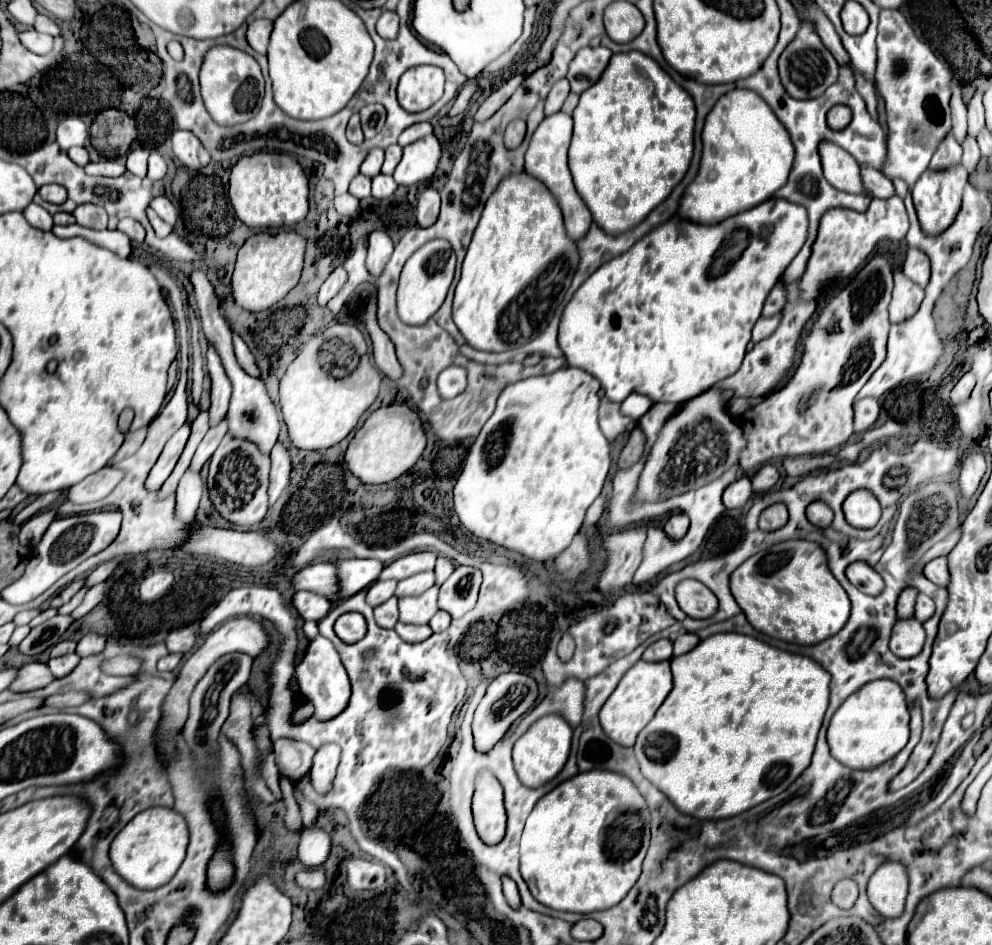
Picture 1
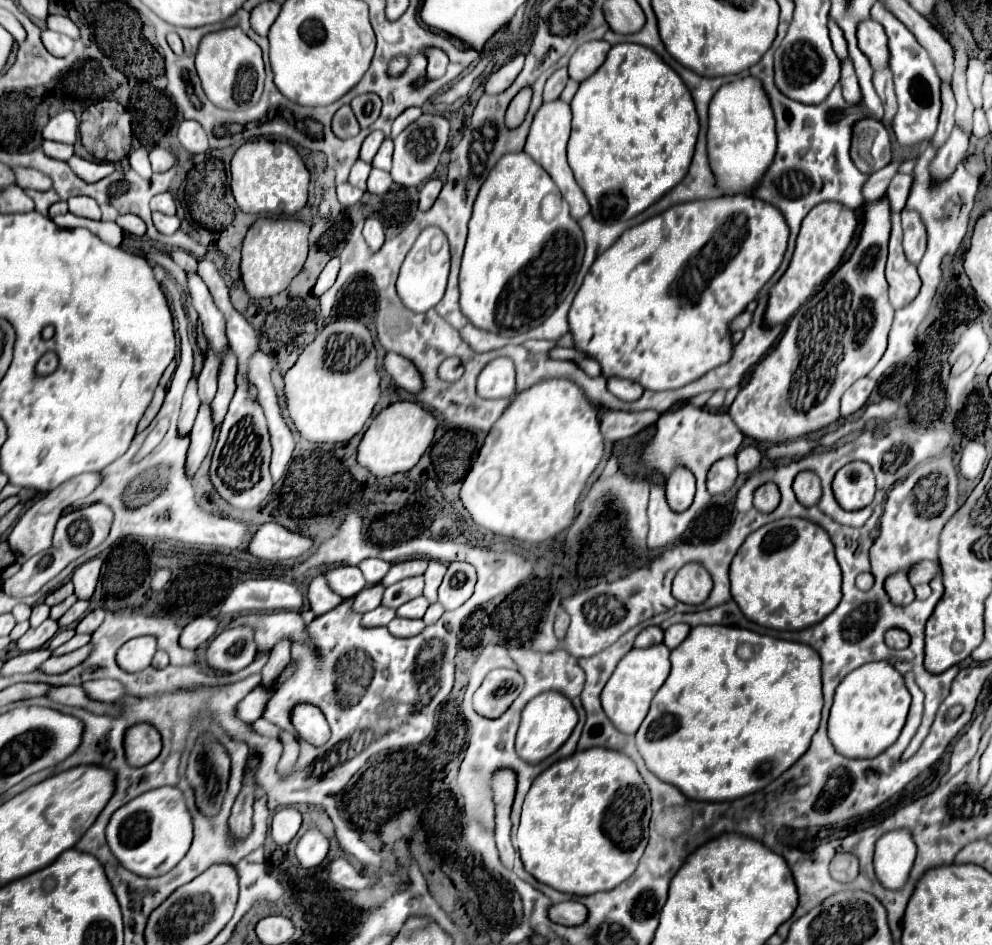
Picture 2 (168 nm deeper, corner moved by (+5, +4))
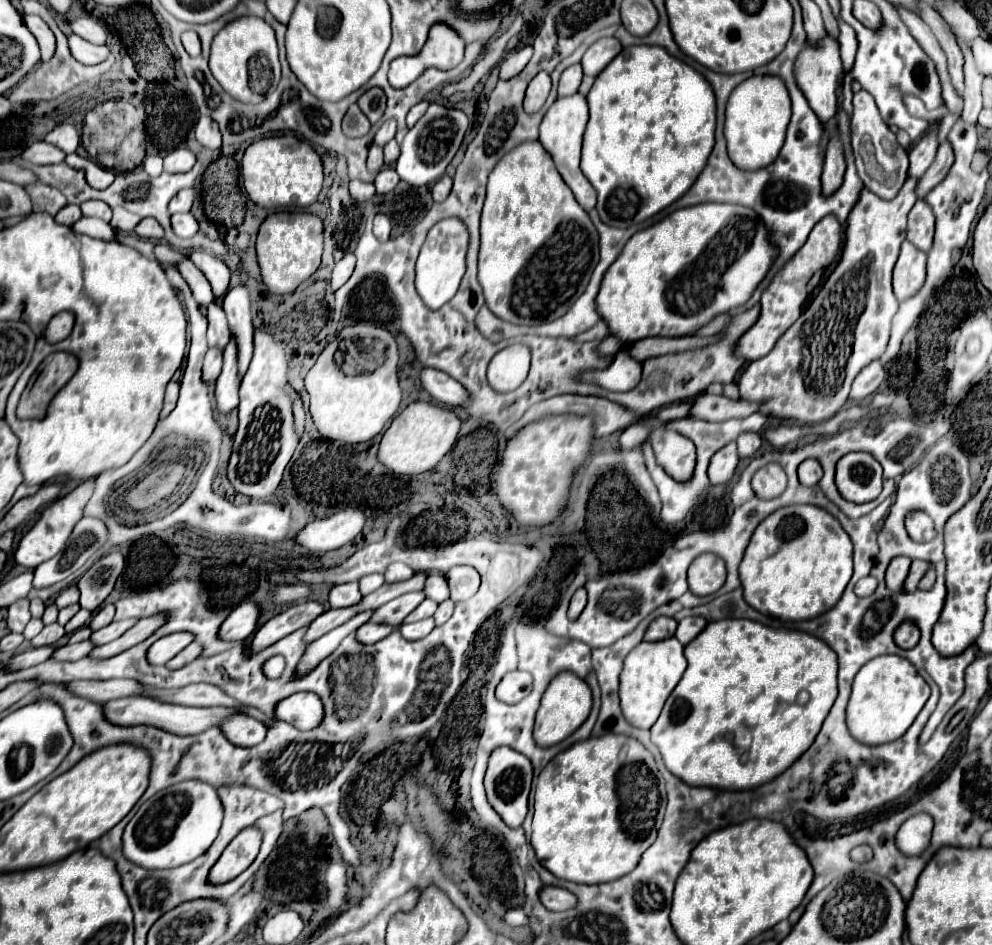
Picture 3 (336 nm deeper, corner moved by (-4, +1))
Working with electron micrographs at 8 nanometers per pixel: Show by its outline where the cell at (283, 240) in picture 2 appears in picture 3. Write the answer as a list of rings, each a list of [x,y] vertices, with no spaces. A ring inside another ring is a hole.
[[[279,211],[267,215],[257,235],[257,259],[263,283],[271,293],[293,293],[321,265],[323,253],[323,221],[311,213]]]

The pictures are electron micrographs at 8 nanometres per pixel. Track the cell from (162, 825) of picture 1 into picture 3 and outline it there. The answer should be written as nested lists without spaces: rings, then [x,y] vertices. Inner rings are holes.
[[[197,779],[175,783],[145,801],[133,815],[123,833],[123,853],[145,869],[171,869],[191,863],[217,839],[223,821],[221,809],[223,805],[213,785]]]

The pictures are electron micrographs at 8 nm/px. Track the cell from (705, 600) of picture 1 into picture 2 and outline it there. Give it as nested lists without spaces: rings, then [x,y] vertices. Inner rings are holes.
[[[686,564],[678,570],[672,582],[672,596],[678,602],[700,606],[712,592],[712,578],[700,564]]]

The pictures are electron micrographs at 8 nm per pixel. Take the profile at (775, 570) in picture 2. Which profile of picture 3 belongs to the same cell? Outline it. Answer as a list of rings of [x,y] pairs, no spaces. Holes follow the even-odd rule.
[[[785,505],[765,517],[739,565],[745,601],[781,621],[813,619],[829,611],[853,575],[853,543],[841,523],[821,507]]]

